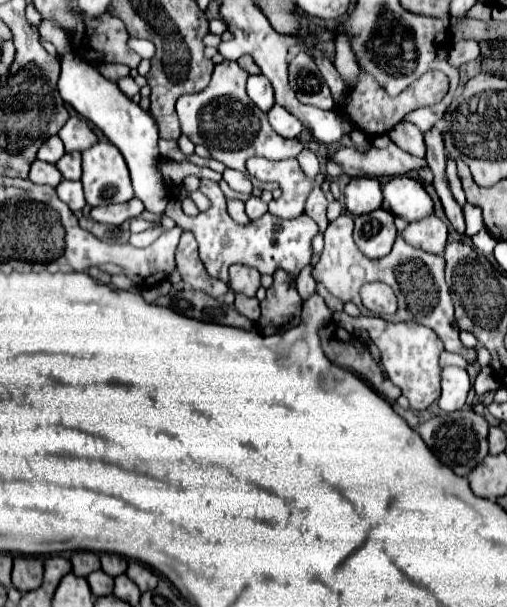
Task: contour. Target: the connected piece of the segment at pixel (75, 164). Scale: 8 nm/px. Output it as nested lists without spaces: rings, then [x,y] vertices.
[[[79,151],[65,153],[55,165],[61,171],[63,179],[75,179],[77,181],[81,177],[81,153]]]

